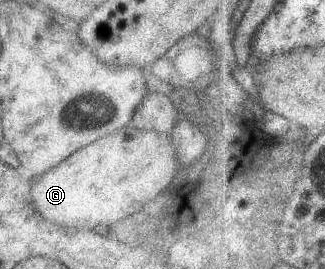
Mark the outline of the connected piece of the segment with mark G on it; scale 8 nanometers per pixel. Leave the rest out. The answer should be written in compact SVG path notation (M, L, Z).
M122 127L60 161L42 175L29 176L29 201L46 222L61 227L92 229L98 223L112 225L154 199L174 177L176 161L169 137L156 131Z

